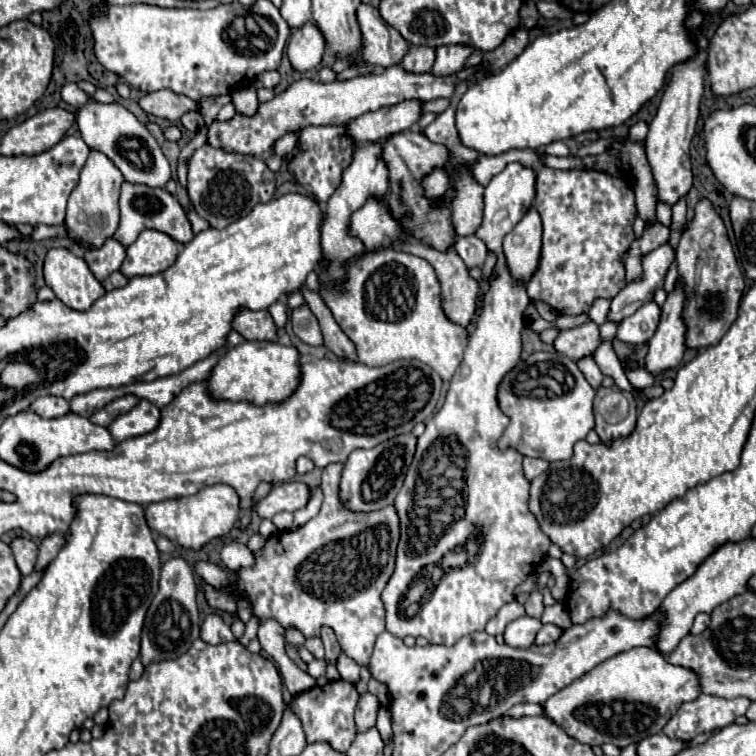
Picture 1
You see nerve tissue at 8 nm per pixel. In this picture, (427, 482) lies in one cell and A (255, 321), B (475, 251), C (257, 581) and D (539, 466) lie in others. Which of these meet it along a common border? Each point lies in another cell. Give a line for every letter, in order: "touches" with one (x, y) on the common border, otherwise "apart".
A: apart
B: touches (482, 241)
C: touches (393, 567)
D: touches (523, 470)

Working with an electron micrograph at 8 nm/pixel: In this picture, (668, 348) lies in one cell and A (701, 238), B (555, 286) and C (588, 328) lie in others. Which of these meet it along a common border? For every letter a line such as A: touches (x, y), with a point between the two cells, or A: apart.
A: touches (682, 311)
B: apart
C: apart

